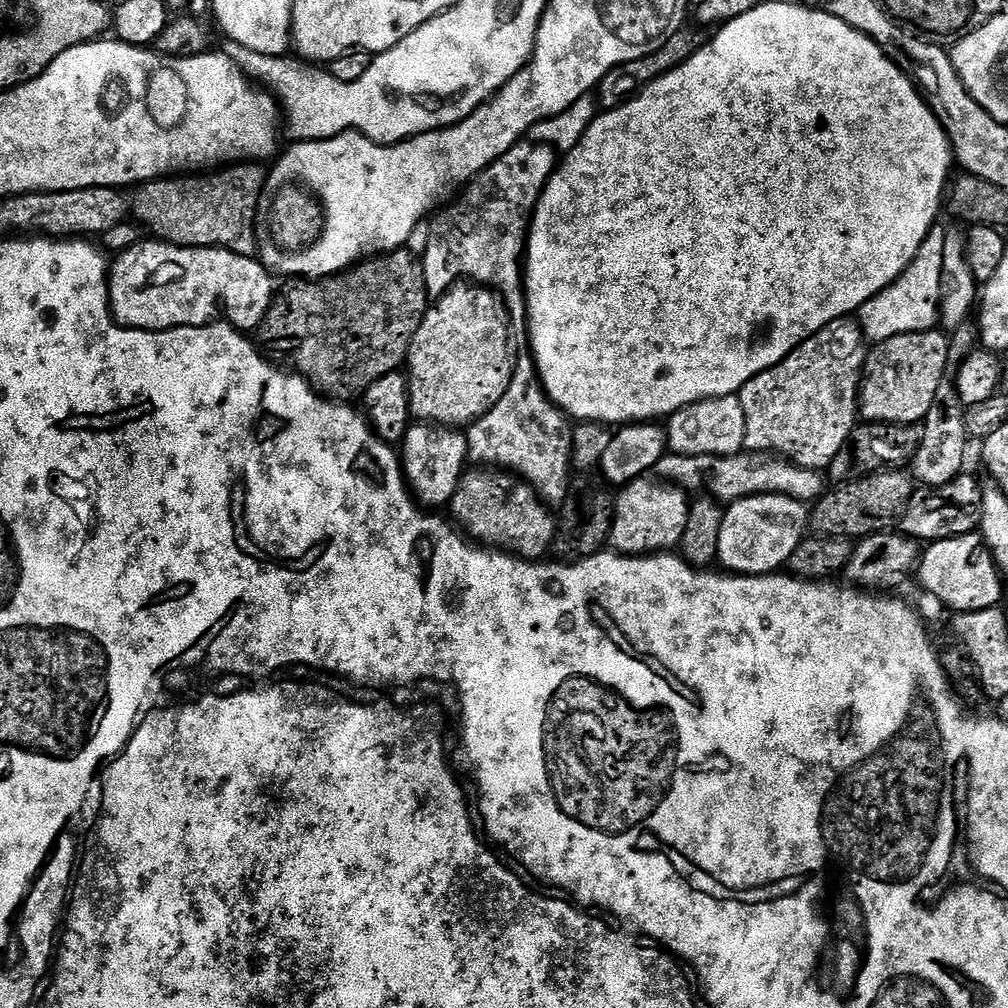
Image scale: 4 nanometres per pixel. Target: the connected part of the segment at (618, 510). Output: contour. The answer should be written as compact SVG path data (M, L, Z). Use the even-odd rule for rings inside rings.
M655 478L630 481L615 493L612 533L608 544L621 556L664 554L675 549L682 538L682 530L686 530L689 503L689 497L680 488L673 488L671 484L663 483Z

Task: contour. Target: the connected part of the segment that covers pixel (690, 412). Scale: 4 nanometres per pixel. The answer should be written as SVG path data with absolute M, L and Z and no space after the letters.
M739 395L719 396L713 400L703 400L697 404L678 410L673 416L667 417L667 447L677 456L734 456L745 451L746 414L742 414L742 402Z

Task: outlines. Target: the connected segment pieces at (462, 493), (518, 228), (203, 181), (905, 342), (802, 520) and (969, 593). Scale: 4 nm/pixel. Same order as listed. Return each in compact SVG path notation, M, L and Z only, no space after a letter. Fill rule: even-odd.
M484 466L465 471L460 477L450 511L451 519L477 545L518 556L521 560L543 561L547 557L544 555L548 551L551 553L556 543L558 520L553 509L537 496L525 480L510 472L489 470Z
M521 142L469 180L451 203L431 217L432 225L431 220L427 225L428 241L422 251L424 277L429 282L467 278L481 286L495 286L499 295L511 302L522 284L522 261L532 215L557 163L557 153L548 145Z
M241 162L211 174L176 174L171 178L150 180L135 189L136 197L133 195L130 200L131 215L155 239L165 244L176 244L180 248L225 248L239 256L255 257L260 196L264 193L266 179L265 169L260 168L263 167L256 162Z
M940 330L898 334L889 340L879 341L873 347L876 349L873 352L871 349L864 358L864 371L860 378L859 415L873 424L919 425L934 406L934 394L938 394L938 386L942 386L948 376L948 342L949 337Z
M751 496L727 505L722 534L718 538L718 560L725 564L727 571L741 576L767 576L776 574L787 565L788 559L798 550L810 528L809 509L794 498L785 496Z
M979 531L929 543L920 558L918 580L919 576L921 586L934 599L941 600L948 608L953 608L953 613L956 614L995 608L1004 596L1005 581L996 568L992 551Z

